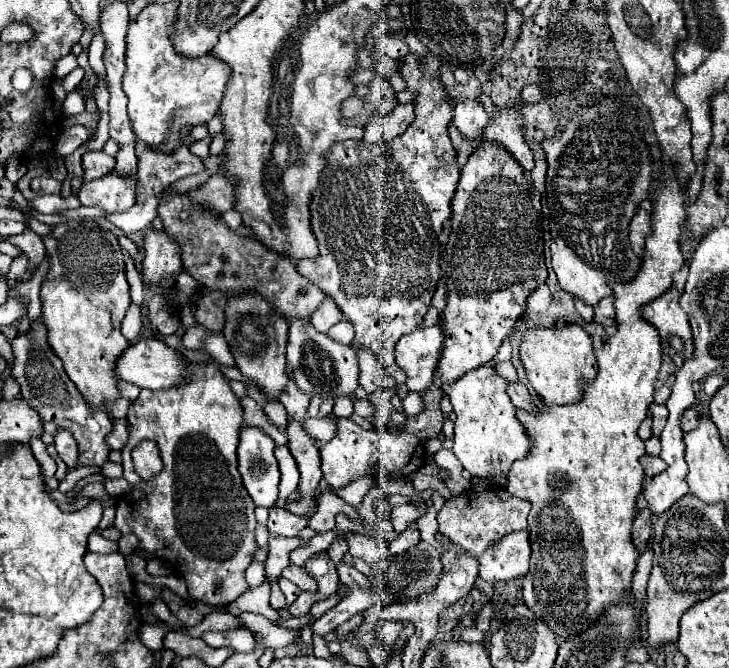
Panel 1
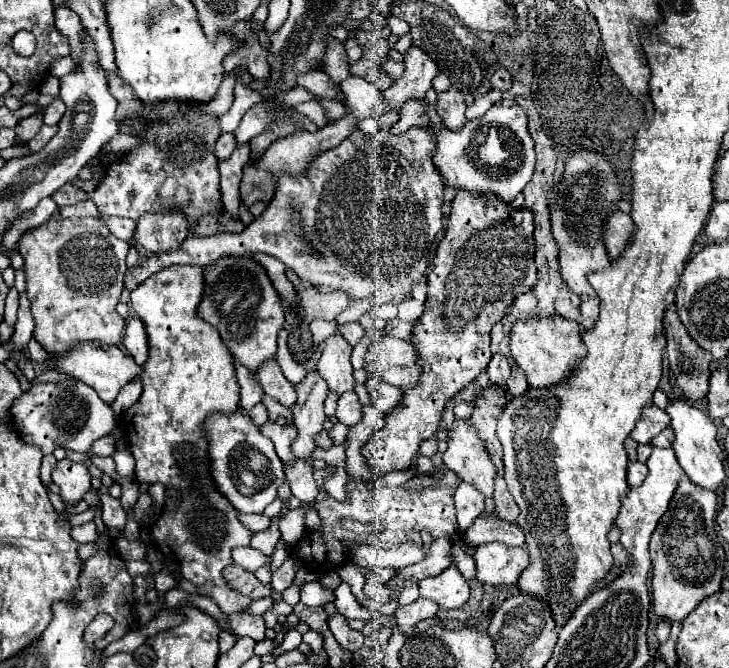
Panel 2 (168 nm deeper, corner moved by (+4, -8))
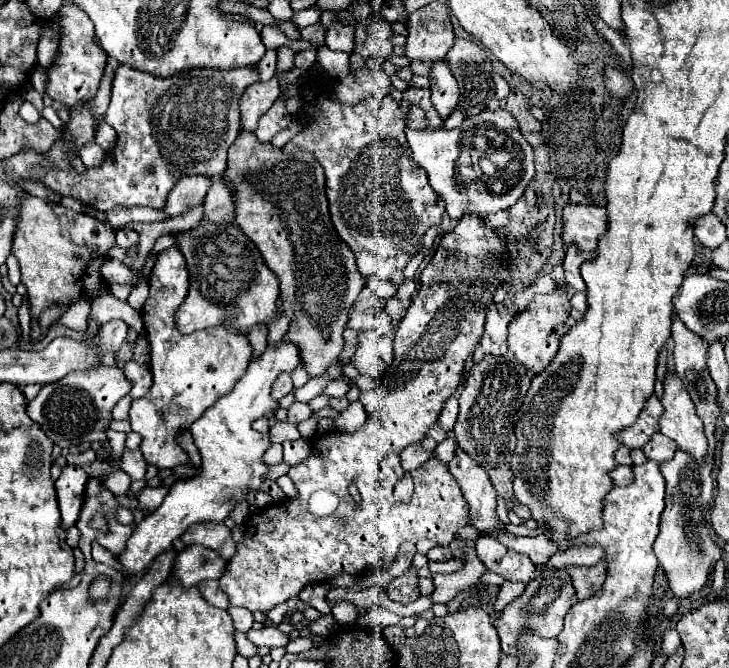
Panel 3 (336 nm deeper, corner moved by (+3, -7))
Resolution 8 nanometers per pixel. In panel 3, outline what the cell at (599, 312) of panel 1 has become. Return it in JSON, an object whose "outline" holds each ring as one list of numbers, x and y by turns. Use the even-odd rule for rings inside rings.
{"outline":[[575,293,571,297,571,313,569,313,569,321,567,327,573,327,575,323,579,323,587,313,587,293]]}

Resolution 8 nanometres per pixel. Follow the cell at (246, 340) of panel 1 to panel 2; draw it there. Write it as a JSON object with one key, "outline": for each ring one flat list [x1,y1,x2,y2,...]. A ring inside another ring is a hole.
{"outline":[[222,256,212,266,204,268,204,292,198,304,198,318,212,324,220,332,222,342,228,346,232,356,256,372,264,360,276,356,276,338,286,322,286,312,278,292,266,276,266,270,252,256]]}

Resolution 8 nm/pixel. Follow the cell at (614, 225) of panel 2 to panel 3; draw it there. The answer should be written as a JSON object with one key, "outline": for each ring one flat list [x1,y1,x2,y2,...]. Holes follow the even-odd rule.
{"outline":[[565,205,563,241,575,243,583,251,597,251,599,239,607,231,607,209,597,205]]}

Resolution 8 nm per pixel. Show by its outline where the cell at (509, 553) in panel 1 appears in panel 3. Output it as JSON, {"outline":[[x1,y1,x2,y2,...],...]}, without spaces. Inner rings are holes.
{"outline":[[481,535,477,539,477,555,489,571,501,575,507,581,529,583,533,579,535,565,531,563,531,559,527,559,527,555,503,547,497,539,489,535]]}

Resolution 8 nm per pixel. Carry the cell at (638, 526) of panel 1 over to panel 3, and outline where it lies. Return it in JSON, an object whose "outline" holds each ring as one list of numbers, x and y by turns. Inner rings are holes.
{"outline":[[599,561,593,567,569,567,567,571,569,571,571,579,573,579,577,599,587,599,587,597,595,595,603,587,605,573,607,573,607,563]]}

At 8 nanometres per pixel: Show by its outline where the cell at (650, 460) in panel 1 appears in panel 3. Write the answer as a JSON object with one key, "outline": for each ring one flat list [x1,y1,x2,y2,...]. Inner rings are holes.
{"outline":[[615,467,611,471,611,479,619,487,627,487,633,483,633,469,631,467]]}

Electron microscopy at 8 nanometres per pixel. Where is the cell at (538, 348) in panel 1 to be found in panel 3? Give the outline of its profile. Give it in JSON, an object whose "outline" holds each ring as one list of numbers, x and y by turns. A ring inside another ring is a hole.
{"outline":[[559,289,553,295,535,295,533,303,509,323,509,349,527,367,529,373,543,373,545,367,555,359,561,345,561,337,563,333,567,333,565,321,569,319,569,309,571,307,567,291]]}

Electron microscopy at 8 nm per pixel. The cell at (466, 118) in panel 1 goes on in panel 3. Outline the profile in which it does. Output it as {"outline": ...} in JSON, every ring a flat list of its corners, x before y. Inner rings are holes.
{"outline":[[439,61,433,65,433,71,429,75,431,79,431,103,441,115,441,119,447,119,459,101,459,87,455,77,451,75,451,69,447,67,447,61]]}

